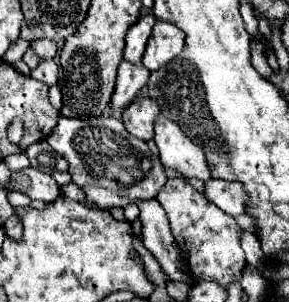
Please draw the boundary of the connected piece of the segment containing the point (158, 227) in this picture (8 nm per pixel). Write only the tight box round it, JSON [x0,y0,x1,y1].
[136,198,192,286]

